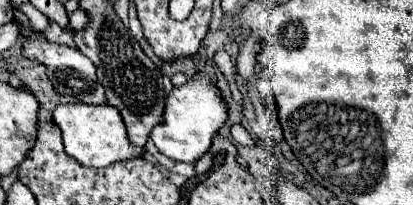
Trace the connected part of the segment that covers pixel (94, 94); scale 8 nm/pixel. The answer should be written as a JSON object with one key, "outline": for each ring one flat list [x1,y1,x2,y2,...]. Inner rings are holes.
{"outline":[[27,40,25,48,23,48,23,54,25,54,27,58,35,58,35,60,39,60,41,64,47,66,47,76,49,76,49,80,53,82,55,90,57,90,61,96,69,96,69,98,75,98,77,102,85,102,85,104,93,104,93,106,107,104,105,88,101,86,101,82,99,82,97,76,95,76,95,66,93,66,93,62,91,62,87,56,83,56,79,50,69,48,69,46,61,46,61,44,55,44,55,42]]}

